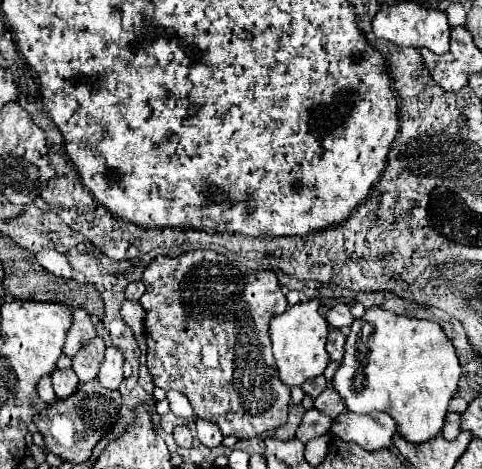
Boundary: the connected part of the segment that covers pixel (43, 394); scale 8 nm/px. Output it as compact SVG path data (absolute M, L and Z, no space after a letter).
M49 375L41 377L41 381L37 383L37 393L45 403L55 403L55 395L53 395L53 387L51 387L51 377Z

